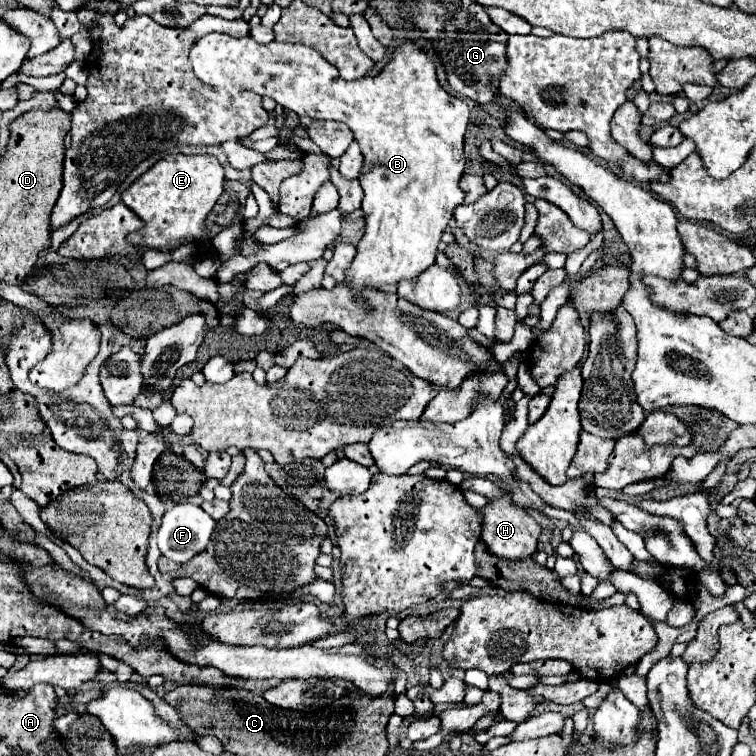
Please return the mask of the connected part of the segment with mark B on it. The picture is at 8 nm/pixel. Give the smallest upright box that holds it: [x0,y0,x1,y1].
[190,33,470,303]

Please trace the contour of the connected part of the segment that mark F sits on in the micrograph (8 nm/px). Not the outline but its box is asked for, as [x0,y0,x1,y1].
[158,503,216,563]

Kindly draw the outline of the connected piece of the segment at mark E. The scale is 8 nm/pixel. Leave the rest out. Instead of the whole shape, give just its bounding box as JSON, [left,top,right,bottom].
[122,155,224,249]

